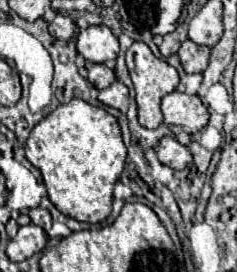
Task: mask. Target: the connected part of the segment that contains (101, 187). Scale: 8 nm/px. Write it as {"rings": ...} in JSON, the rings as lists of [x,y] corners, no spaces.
{"rings":[[[81,98],[61,104],[31,130],[25,156],[39,168],[49,200],[59,212],[89,224],[99,224],[109,216],[113,186],[123,172],[127,150],[117,120],[103,108],[91,106]]]}

